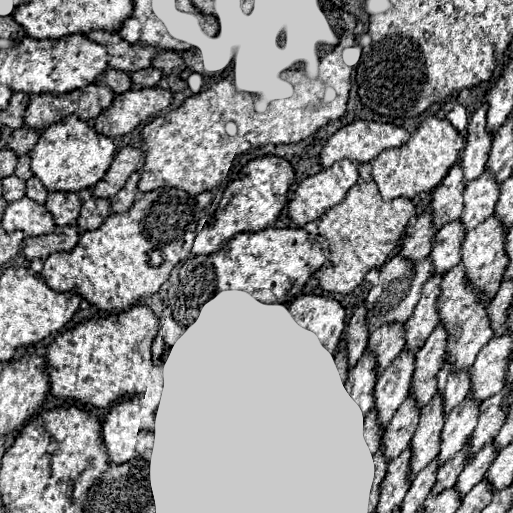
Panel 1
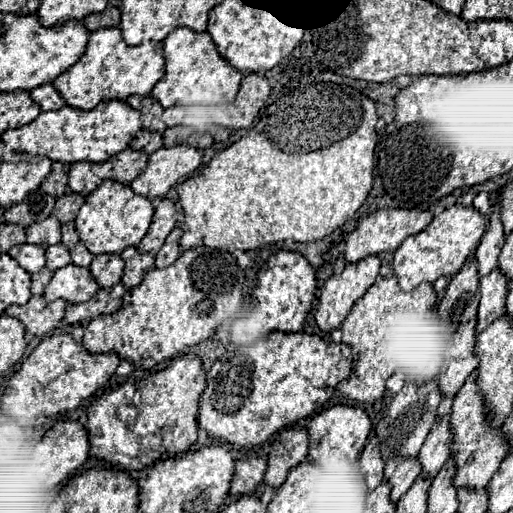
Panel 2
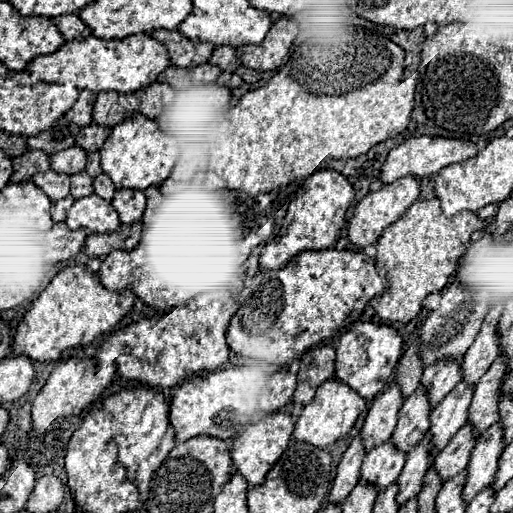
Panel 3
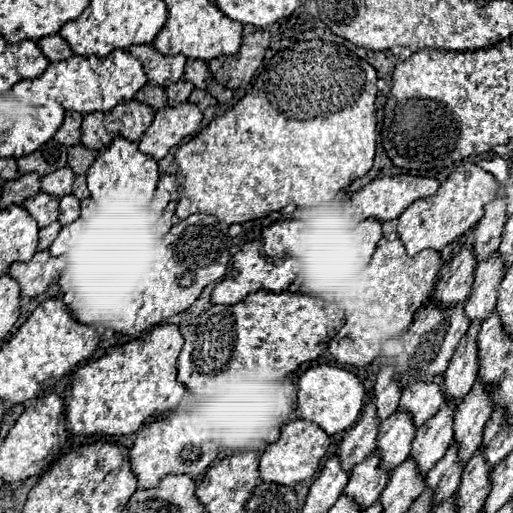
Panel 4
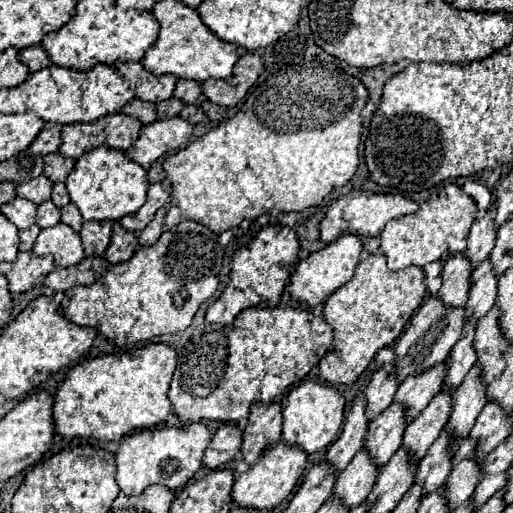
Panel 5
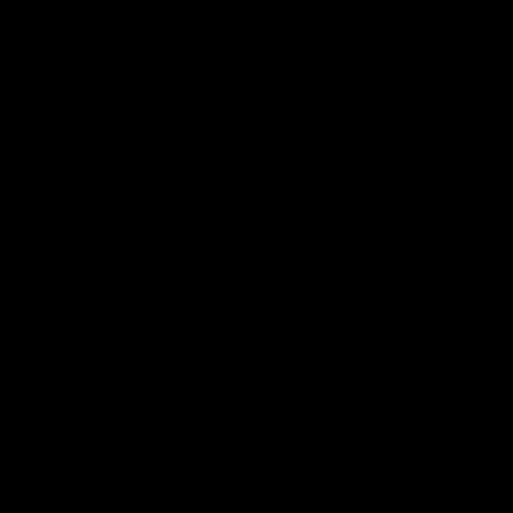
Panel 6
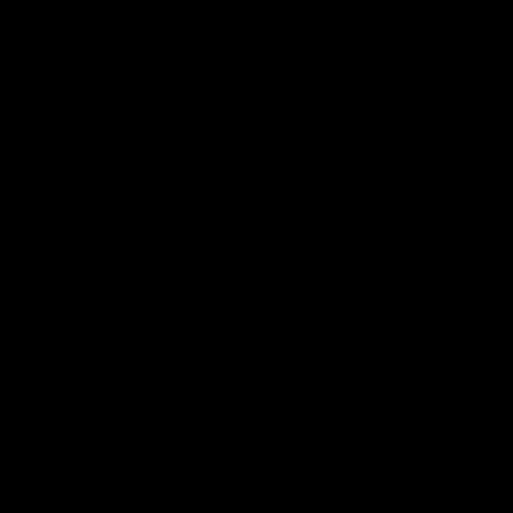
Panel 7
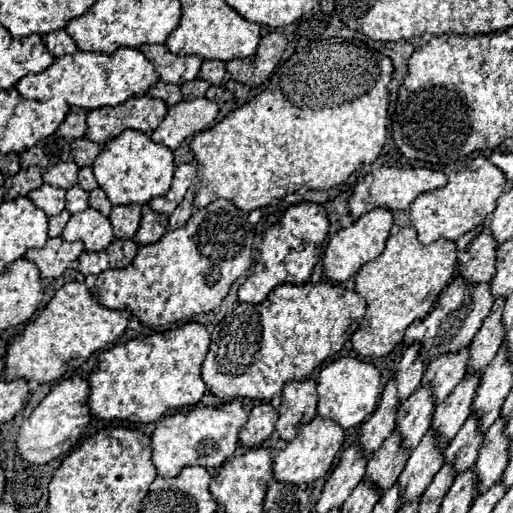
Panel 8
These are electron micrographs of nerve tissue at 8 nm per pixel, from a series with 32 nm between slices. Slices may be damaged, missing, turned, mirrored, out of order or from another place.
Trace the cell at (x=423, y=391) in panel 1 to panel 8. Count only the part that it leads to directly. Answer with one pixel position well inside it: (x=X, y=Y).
(x=497, y=381)

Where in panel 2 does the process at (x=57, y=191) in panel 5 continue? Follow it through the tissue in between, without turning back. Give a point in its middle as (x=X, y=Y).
(x=70, y=237)

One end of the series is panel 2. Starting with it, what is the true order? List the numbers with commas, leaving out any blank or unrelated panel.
2, 3, 1, 4, 8, 5

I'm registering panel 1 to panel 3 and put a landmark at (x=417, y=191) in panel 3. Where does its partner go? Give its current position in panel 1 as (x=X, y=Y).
(x=357, y=174)

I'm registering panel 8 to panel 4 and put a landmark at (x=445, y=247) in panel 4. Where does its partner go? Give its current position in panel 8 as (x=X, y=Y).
(x=461, y=237)

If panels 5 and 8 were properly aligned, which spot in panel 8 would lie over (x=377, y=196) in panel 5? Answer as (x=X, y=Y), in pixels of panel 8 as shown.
(x=404, y=171)

